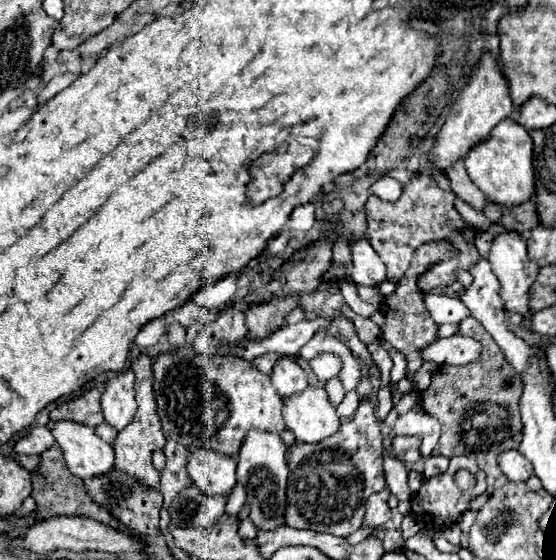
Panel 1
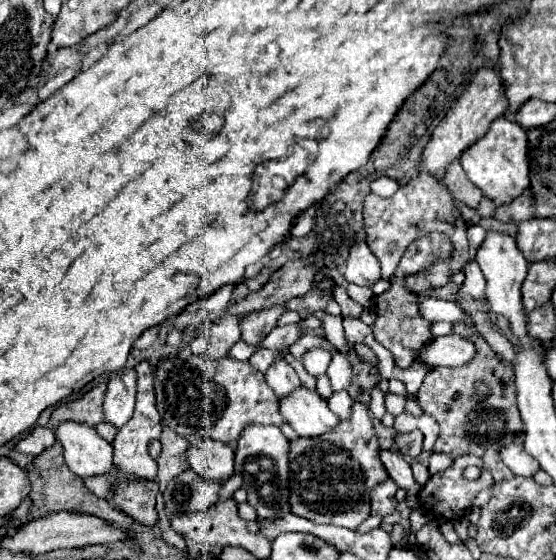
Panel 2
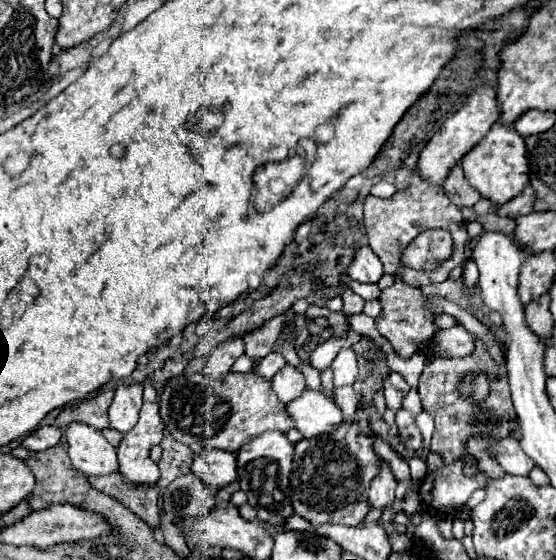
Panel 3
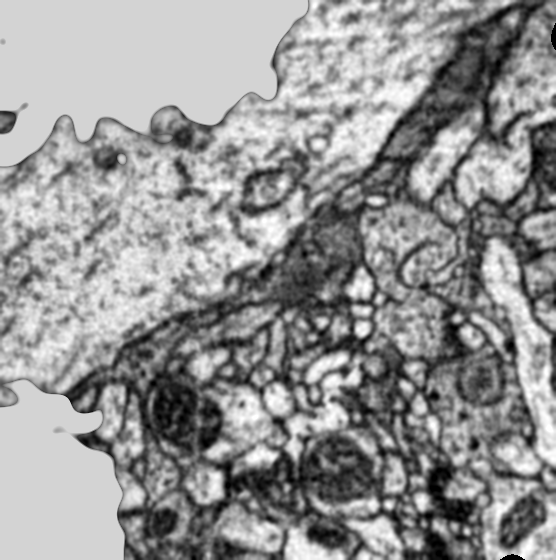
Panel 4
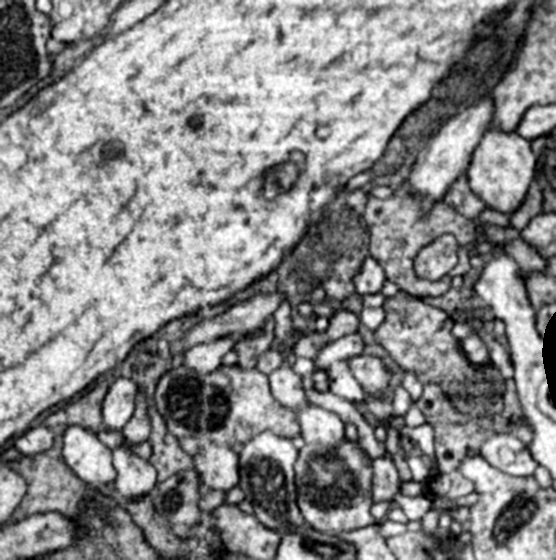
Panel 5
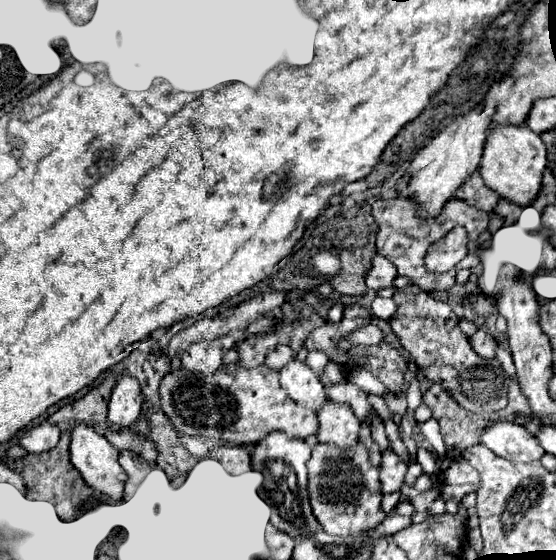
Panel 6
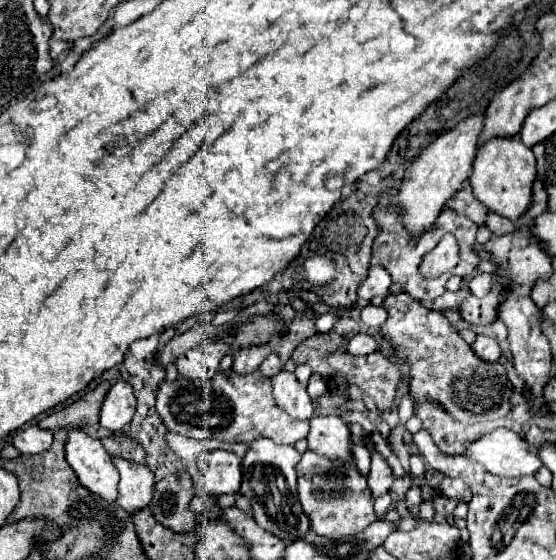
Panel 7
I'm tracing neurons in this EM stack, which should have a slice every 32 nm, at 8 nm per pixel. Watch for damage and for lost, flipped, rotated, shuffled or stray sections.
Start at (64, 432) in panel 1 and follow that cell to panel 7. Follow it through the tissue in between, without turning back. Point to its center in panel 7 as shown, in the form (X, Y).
(89, 459)

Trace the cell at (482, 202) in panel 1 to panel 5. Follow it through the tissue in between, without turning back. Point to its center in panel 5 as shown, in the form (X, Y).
(459, 195)

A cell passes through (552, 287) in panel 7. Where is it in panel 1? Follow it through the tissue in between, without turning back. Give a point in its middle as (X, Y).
(544, 295)

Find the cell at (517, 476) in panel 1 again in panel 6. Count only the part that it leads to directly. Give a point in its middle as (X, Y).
(511, 440)

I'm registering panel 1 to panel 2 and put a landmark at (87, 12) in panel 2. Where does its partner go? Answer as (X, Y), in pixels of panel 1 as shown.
(86, 15)

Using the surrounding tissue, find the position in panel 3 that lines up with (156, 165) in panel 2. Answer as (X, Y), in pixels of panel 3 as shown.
(156, 166)

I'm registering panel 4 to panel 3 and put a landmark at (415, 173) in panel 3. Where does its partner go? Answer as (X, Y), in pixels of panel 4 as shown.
(407, 183)

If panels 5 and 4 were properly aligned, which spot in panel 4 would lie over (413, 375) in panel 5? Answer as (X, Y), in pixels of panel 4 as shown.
(418, 365)

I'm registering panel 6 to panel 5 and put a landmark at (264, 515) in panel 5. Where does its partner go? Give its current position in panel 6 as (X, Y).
(277, 516)

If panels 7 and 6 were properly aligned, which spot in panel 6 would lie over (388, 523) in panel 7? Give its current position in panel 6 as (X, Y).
(397, 517)

